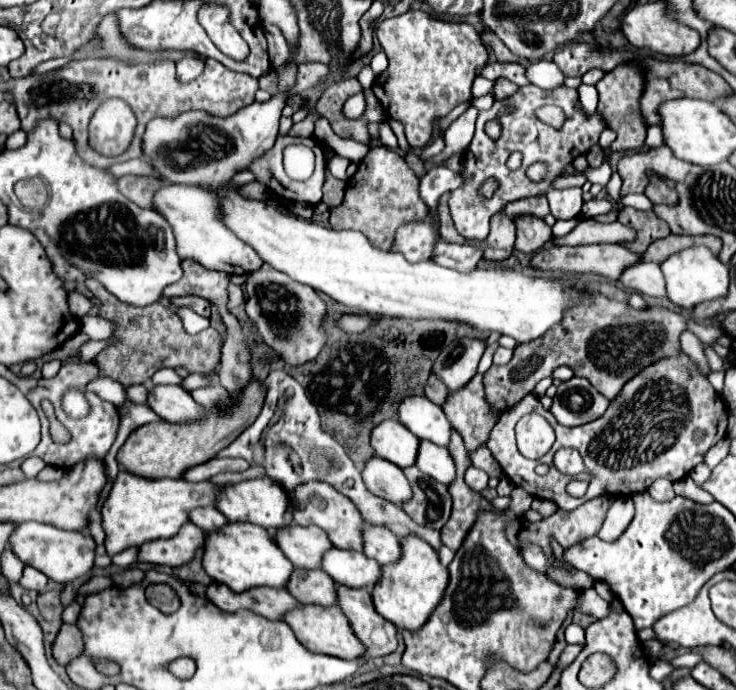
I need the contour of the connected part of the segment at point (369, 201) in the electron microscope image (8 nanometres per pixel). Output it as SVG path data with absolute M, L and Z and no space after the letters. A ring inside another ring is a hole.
M375 146L359 162L355 176L347 182L345 200L331 210L333 230L359 230L377 248L389 250L399 226L425 220L427 206L419 196L419 178L411 172L405 158L389 148Z

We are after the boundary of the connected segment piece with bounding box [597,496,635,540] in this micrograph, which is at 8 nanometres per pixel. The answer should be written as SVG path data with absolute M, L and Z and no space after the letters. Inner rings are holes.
M621 496L615 498L615 502L611 504L611 508L607 510L607 516L603 520L601 530L597 532L599 538L603 540L615 540L619 538L619 532L623 532L627 528L627 524L633 520L633 500L629 496Z

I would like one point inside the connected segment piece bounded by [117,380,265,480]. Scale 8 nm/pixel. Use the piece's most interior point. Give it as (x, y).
(159, 450)

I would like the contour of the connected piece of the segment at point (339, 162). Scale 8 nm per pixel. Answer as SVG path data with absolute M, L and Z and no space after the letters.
M333 154L333 156L329 158L327 168L329 168L329 172L331 172L335 178L339 178L339 180L347 180L345 170L347 170L347 166L349 166L349 164L351 164L351 160L347 160L347 158L339 156L339 154Z

